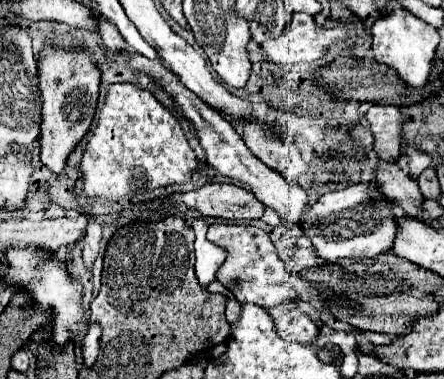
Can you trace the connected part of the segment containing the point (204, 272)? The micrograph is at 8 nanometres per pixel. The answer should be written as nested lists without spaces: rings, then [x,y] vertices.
[[[195,217],[191,227],[197,237],[195,239],[195,275],[201,285],[209,285],[211,281],[215,281],[215,273],[221,267],[221,263],[225,261],[227,253],[223,247],[207,241],[207,237],[205,237],[207,227],[209,227],[207,221]]]

